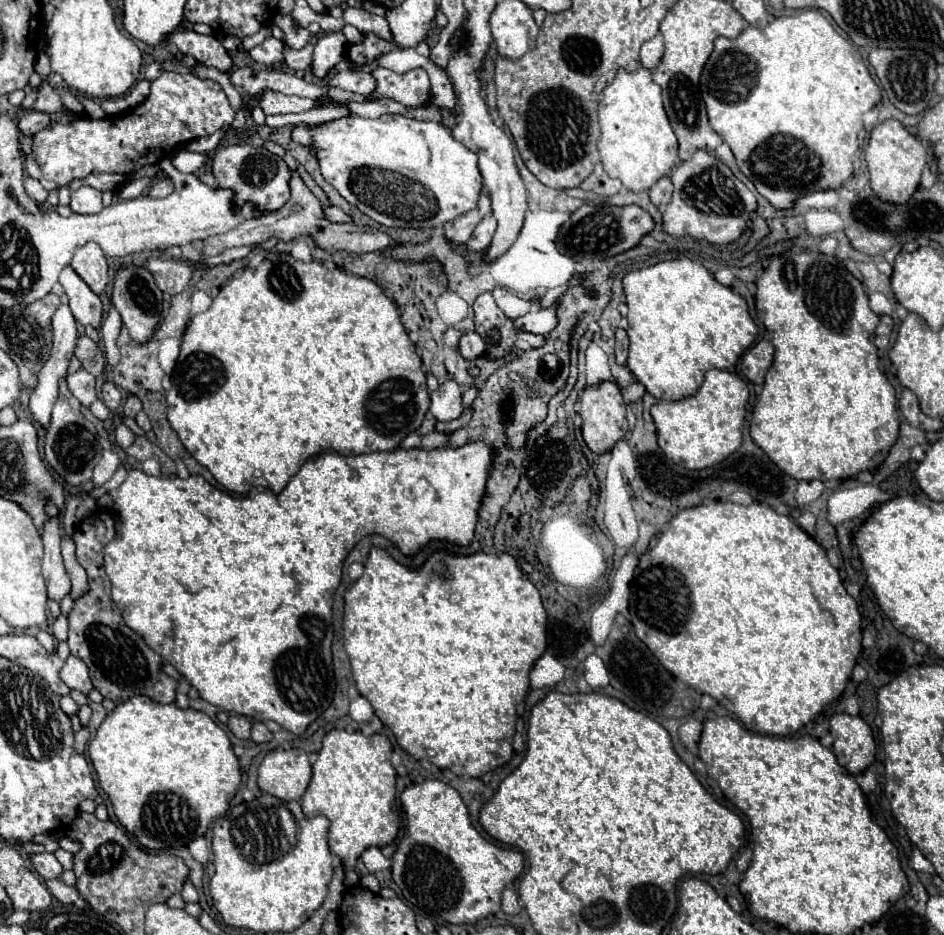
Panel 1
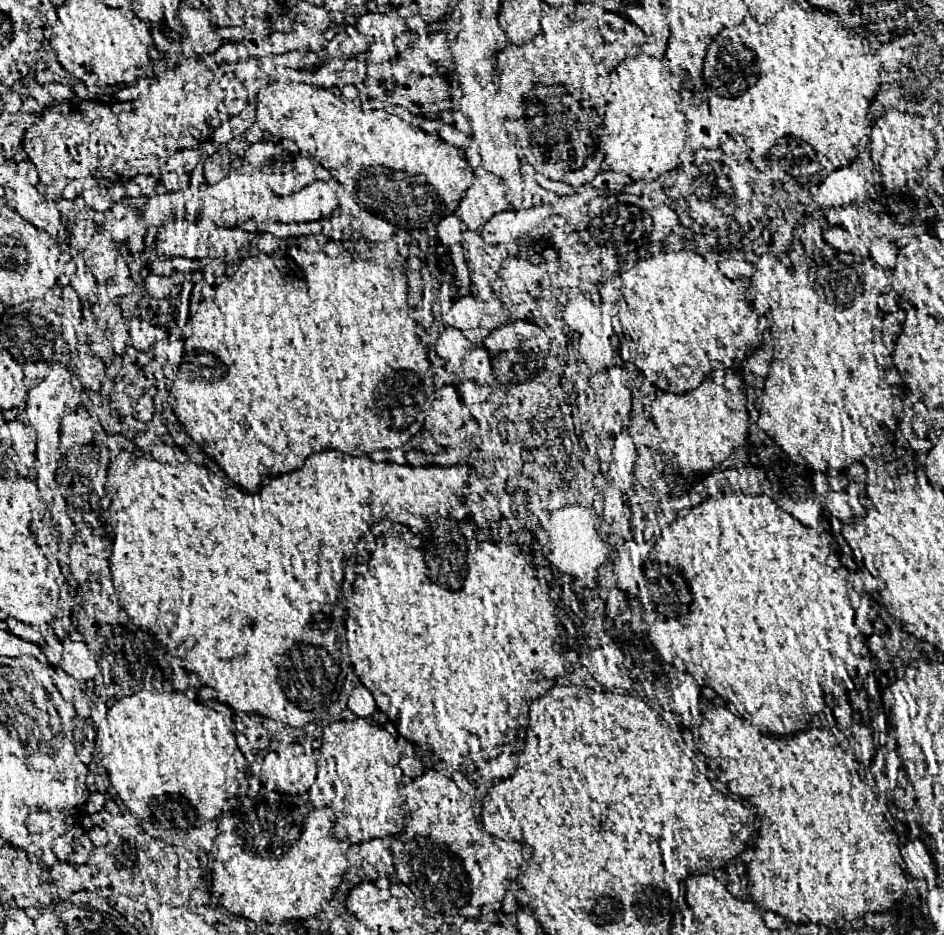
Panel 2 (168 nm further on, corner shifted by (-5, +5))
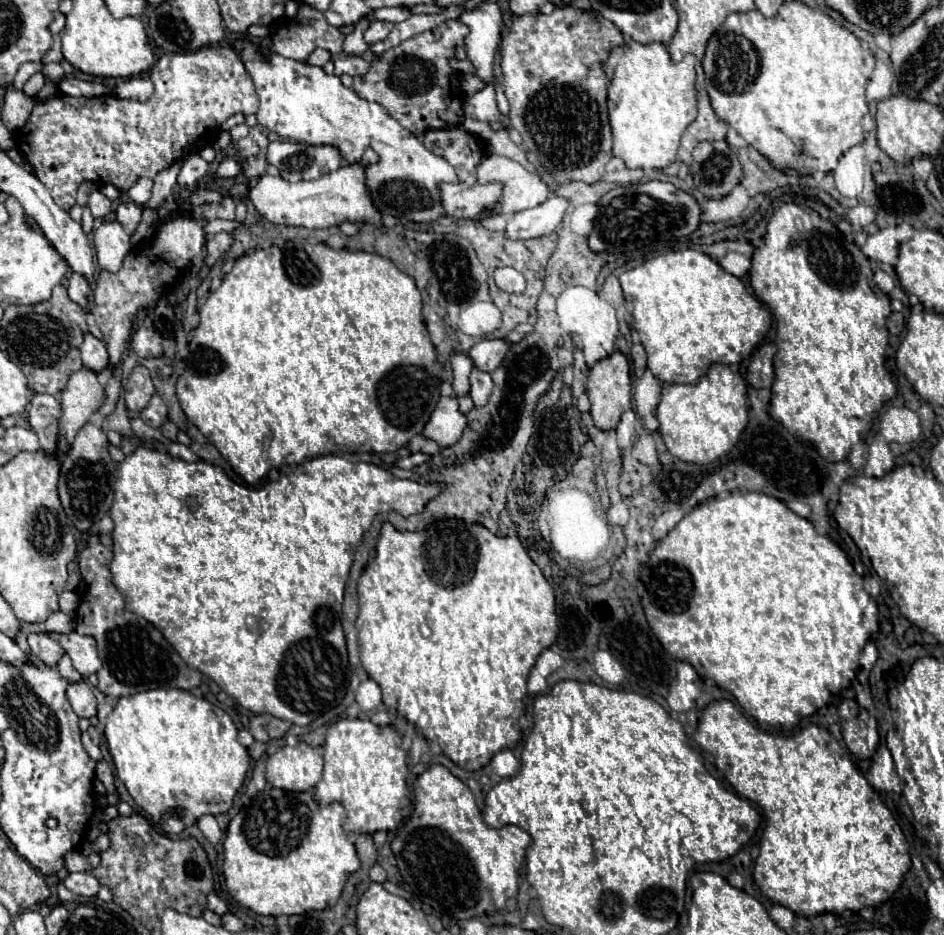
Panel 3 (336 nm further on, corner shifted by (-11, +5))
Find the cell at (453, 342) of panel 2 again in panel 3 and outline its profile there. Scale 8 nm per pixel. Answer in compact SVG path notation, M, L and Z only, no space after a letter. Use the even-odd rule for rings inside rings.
M452 351L450 353L450 363L452 363L452 369L454 369L454 391L456 395L464 395L470 391L470 385L468 385L468 375L472 371L472 359L468 353L464 351Z

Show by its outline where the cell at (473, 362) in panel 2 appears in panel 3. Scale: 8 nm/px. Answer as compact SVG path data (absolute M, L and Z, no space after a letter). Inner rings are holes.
M474 367L472 375L470 375L470 395L472 395L474 403L478 407L486 405L490 393L492 393L492 375Z

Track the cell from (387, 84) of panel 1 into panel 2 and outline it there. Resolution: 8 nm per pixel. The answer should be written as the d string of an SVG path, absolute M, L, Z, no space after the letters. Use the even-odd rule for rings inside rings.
M422 55L422 57L398 57L398 59L382 63L382 65L370 65L368 77L364 79L364 83L358 89L362 91L364 99L380 99L380 101L388 101L394 105L402 105L418 117L426 115L426 119L442 117L444 111L440 111L440 107L430 107L430 105L436 101L442 101L444 95L448 93L448 85L440 77L436 61L432 61L426 55Z

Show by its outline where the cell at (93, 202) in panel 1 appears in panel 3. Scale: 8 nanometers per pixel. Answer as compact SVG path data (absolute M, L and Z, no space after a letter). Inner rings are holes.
M92 191L90 193L90 199L88 199L88 207L92 211L94 217L106 217L110 211L112 211L112 203L106 195L102 195L100 191Z

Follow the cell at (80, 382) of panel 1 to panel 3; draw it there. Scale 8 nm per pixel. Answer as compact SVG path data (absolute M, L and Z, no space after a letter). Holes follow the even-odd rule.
M90 333L84 335L84 343L80 345L80 355L82 355L84 367L94 371L94 373L100 373L100 371L108 369L108 365L110 365L106 345L100 339L96 339L94 335L90 335Z

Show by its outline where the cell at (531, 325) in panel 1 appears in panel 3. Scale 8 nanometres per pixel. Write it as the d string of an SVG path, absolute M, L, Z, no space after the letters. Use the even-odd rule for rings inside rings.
M484 339L480 343L476 343L468 355L472 357L474 365L482 371L492 373L504 359L504 355L510 351L512 343L508 339Z

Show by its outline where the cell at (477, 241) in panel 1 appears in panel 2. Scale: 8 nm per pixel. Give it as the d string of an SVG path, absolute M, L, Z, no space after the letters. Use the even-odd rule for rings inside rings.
M534 205L528 209L506 209L494 215L482 231L482 239L490 245L508 245L514 243L520 235L528 233L536 223L548 217L548 205Z

